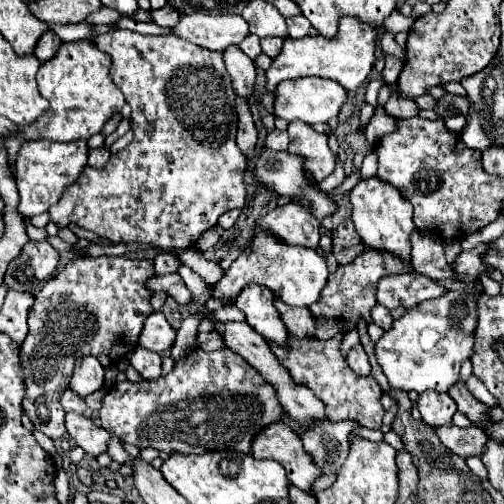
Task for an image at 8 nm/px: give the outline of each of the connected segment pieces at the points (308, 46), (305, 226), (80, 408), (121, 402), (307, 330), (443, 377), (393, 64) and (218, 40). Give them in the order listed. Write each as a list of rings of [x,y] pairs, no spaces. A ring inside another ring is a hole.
[[[342,18],[336,40],[322,38],[322,36],[304,36],[300,40],[288,38],[284,42],[282,52],[272,60],[270,68],[266,70],[266,92],[274,96],[274,86],[278,86],[278,82],[298,80],[302,76],[330,78],[346,86],[348,92],[354,92],[372,70],[376,34],[378,34],[378,28],[360,24],[360,20],[356,18]]]
[[[286,204],[282,208],[274,208],[272,212],[268,212],[266,216],[262,216],[258,220],[258,228],[256,232],[260,230],[270,230],[274,236],[282,238],[286,244],[300,244],[300,246],[310,246],[310,248],[316,248],[318,242],[320,242],[320,234],[318,234],[318,220],[314,220],[310,214],[306,214],[306,210],[302,206],[296,206],[296,204]]]
[[[66,390],[64,394],[62,394],[62,398],[60,398],[60,404],[64,406],[64,410],[74,410],[76,414],[88,414],[88,406],[86,406],[86,402],[78,396],[78,394],[74,394],[72,390]]]
[[[200,348],[190,350],[184,358],[180,358],[172,372],[158,380],[144,380],[132,384],[128,380],[114,384],[110,392],[104,396],[100,420],[102,426],[110,434],[118,434],[122,442],[134,444],[142,448],[156,448],[166,454],[182,452],[182,454],[206,454],[212,450],[236,450],[236,452],[250,452],[252,438],[268,424],[278,422],[282,414],[282,406],[278,404],[274,388],[262,380],[262,376],[240,356],[232,350],[216,350],[204,352]]]
[[[278,296],[274,298],[274,306],[280,310],[282,320],[290,334],[294,334],[296,338],[314,338],[316,318],[312,316],[312,312],[308,308],[286,306],[286,302],[282,302]]]
[[[452,290],[440,298],[420,302],[406,310],[406,314],[376,342],[374,354],[394,390],[448,392],[448,388],[458,380],[462,360],[472,356],[474,328],[476,296]]]
[[[386,56],[386,58],[384,58],[384,72],[382,72],[384,80],[386,80],[388,84],[396,82],[398,76],[400,76],[400,72],[402,72],[402,66],[404,66],[404,62],[398,60],[396,56]]]
[[[188,14],[180,18],[174,32],[182,40],[222,52],[232,44],[240,44],[250,34],[250,26],[238,14]]]

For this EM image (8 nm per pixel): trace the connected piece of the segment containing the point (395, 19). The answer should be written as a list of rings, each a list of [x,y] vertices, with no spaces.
[[[394,10],[394,12],[386,18],[383,26],[387,32],[397,34],[402,31],[409,31],[412,24],[414,24],[414,18],[412,18],[412,16],[402,16],[398,10]]]

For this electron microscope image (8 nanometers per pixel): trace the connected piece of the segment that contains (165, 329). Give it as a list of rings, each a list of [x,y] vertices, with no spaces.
[[[162,312],[150,314],[148,320],[144,322],[144,330],[140,334],[140,344],[156,354],[162,354],[162,352],[168,352],[174,342],[176,342],[176,332],[168,324],[164,314]]]

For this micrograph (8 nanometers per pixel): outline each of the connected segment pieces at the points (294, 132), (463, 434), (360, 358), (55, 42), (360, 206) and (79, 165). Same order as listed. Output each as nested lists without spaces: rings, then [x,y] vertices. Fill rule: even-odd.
[[[290,122],[290,152],[306,158],[306,172],[314,182],[322,182],[336,168],[336,156],[328,146],[328,136],[304,122]]]
[[[448,424],[448,426],[436,428],[436,434],[448,450],[452,450],[454,454],[458,454],[462,458],[482,456],[484,444],[488,442],[488,436],[484,434],[484,430],[480,430],[476,426],[460,428],[456,424]]]
[[[354,346],[348,354],[346,354],[346,364],[352,368],[354,374],[358,376],[368,376],[370,374],[370,362],[368,362],[368,354],[362,350],[362,346]]]
[[[48,30],[46,34],[42,34],[42,38],[38,38],[38,42],[36,42],[36,46],[34,46],[34,56],[36,56],[40,62],[50,60],[50,58],[56,54],[60,42],[62,42],[62,40],[60,40],[52,30]]]
[[[376,176],[360,180],[352,192],[350,192],[350,202],[352,202],[352,222],[356,226],[358,236],[368,248],[374,250],[386,250],[392,254],[398,254],[400,258],[408,260],[410,258],[410,234],[414,230],[412,222],[412,206],[394,190],[394,186],[386,186],[386,182],[378,182]]]
[[[42,140],[24,142],[14,162],[16,184],[20,192],[18,210],[26,218],[46,212],[52,204],[58,202],[60,194],[74,182],[74,178],[78,178],[78,174],[86,166],[86,160],[88,142],[42,142]]]

